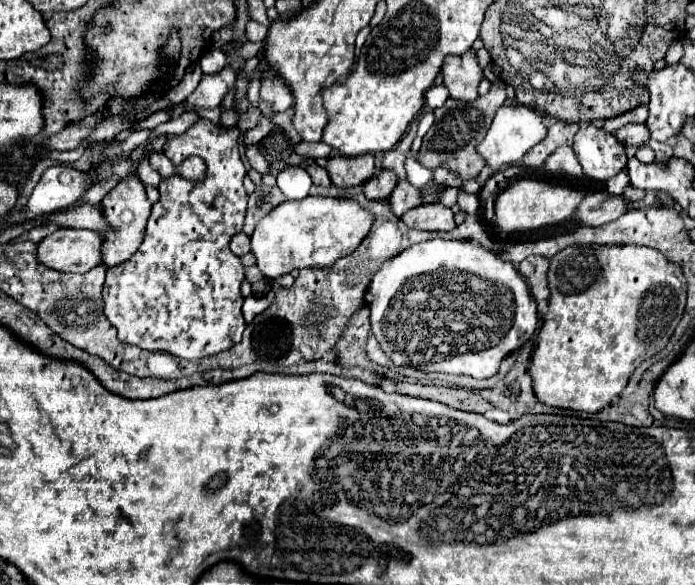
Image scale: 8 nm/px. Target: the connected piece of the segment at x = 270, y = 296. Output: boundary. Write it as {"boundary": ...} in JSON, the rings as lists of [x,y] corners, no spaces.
{"boundary":[[[268,291],[268,293],[266,293],[266,295],[262,295],[262,297],[252,295],[252,297],[244,299],[242,313],[244,313],[246,323],[250,323],[258,313],[262,313],[262,311],[264,311],[266,307],[270,307],[272,303],[274,303],[274,291]]]}

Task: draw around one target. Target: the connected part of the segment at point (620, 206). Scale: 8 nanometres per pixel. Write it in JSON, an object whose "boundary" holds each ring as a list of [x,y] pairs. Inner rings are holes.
{"boundary":[[[598,191],[598,193],[590,193],[582,199],[582,203],[578,205],[578,209],[574,213],[574,219],[580,225],[598,227],[598,225],[618,219],[624,211],[626,211],[624,197],[614,197],[608,191]]]}

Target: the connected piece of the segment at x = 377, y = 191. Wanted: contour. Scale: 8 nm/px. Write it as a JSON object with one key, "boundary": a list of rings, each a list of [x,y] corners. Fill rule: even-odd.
{"boundary":[[[380,171],[372,179],[366,181],[364,195],[372,201],[384,201],[390,197],[396,183],[398,183],[398,177],[392,171]]]}

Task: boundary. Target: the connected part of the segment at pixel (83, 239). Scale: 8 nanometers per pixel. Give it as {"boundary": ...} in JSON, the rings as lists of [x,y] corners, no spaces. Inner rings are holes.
{"boundary":[[[56,229],[38,243],[38,261],[62,273],[86,273],[102,263],[102,237],[90,229]]]}

